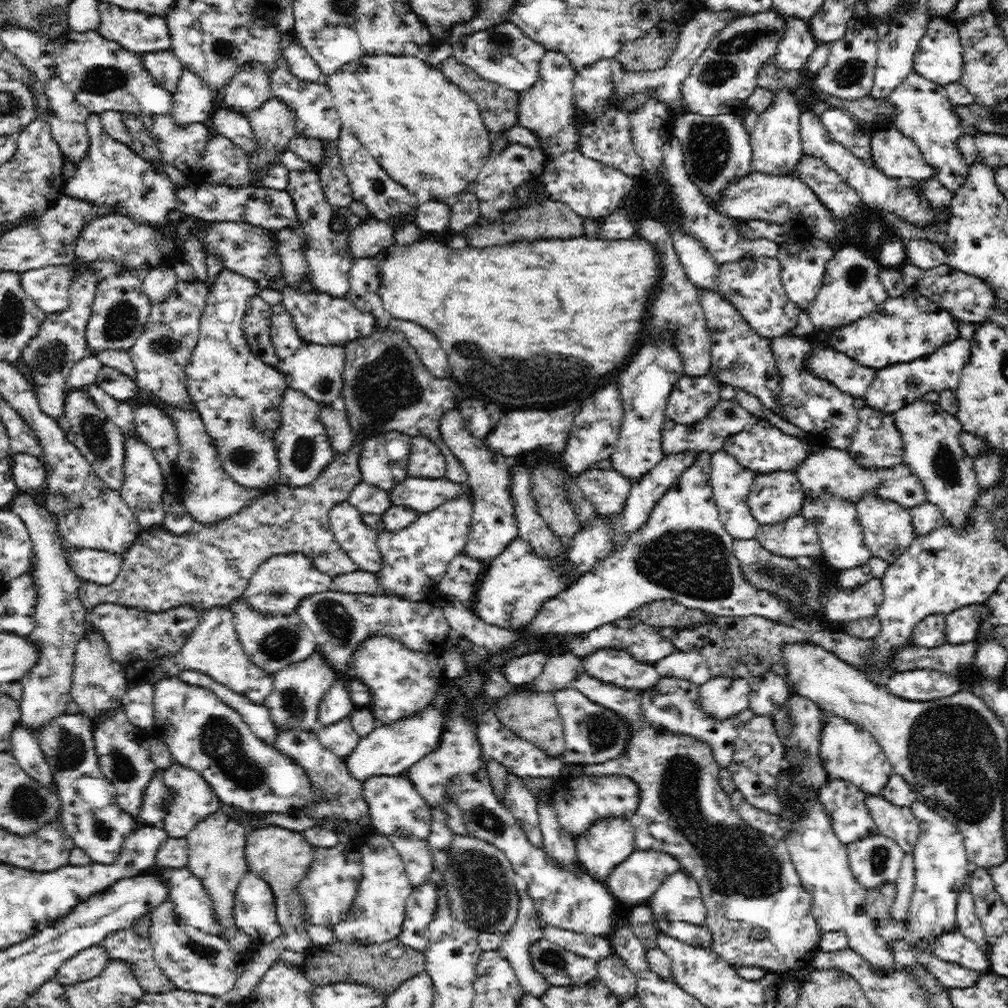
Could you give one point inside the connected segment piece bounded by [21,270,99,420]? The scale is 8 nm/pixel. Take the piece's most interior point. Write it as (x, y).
(48, 359)

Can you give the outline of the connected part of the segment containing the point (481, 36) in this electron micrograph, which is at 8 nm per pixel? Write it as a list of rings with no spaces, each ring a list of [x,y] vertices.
[[[508,22],[464,35],[451,47],[453,56],[476,70],[483,79],[518,93],[530,90],[531,86],[538,82],[541,60],[547,51],[544,45],[532,40],[515,24]]]

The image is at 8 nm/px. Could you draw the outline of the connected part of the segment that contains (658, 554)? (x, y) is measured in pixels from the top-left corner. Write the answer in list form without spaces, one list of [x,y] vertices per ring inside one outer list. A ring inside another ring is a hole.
[[[703,452],[698,460],[692,463],[666,494],[656,503],[649,513],[648,520],[628,536],[628,540],[620,550],[614,551],[608,558],[597,561],[590,572],[583,574],[567,590],[559,592],[554,598],[544,602],[540,612],[529,621],[527,640],[521,635],[519,640],[523,646],[532,642],[540,642],[551,636],[584,635],[603,624],[613,623],[630,617],[634,610],[654,601],[673,600],[683,607],[704,611],[713,616],[763,616],[776,623],[794,624],[800,619],[792,620],[792,611],[780,598],[775,598],[768,591],[757,591],[746,583],[741,574],[739,560],[733,555],[734,538],[719,519],[719,508],[716,506],[713,488],[711,487],[711,455]]]

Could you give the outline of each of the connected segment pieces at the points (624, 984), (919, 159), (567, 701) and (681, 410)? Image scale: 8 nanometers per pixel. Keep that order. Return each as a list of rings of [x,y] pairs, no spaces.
[[[608,955],[606,959],[600,959],[596,963],[599,969],[598,978],[614,995],[618,998],[636,996],[636,976],[618,955]]]
[[[896,126],[873,127],[872,153],[880,172],[892,178],[926,182],[938,176],[911,138],[904,136]]]
[[[566,687],[553,693],[563,722],[565,749],[561,755],[567,763],[579,766],[602,764],[607,760],[618,758],[624,752],[631,737],[631,730],[627,722],[623,722],[613,710],[604,708],[598,702],[592,702],[575,688]]]
[[[711,374],[698,377],[683,375],[668,398],[666,418],[682,424],[700,422],[721,400],[721,386]]]

